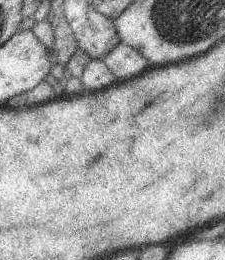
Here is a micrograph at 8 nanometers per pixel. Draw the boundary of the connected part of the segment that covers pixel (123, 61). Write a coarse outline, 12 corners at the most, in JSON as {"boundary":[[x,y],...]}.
{"boundary":[[121,43],[102,60],[119,81],[136,78],[151,65]]}

